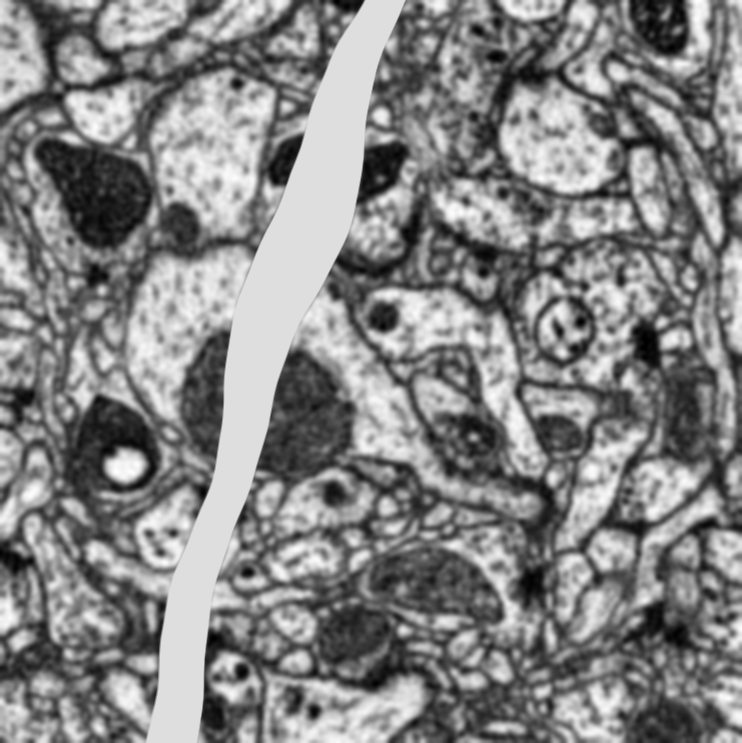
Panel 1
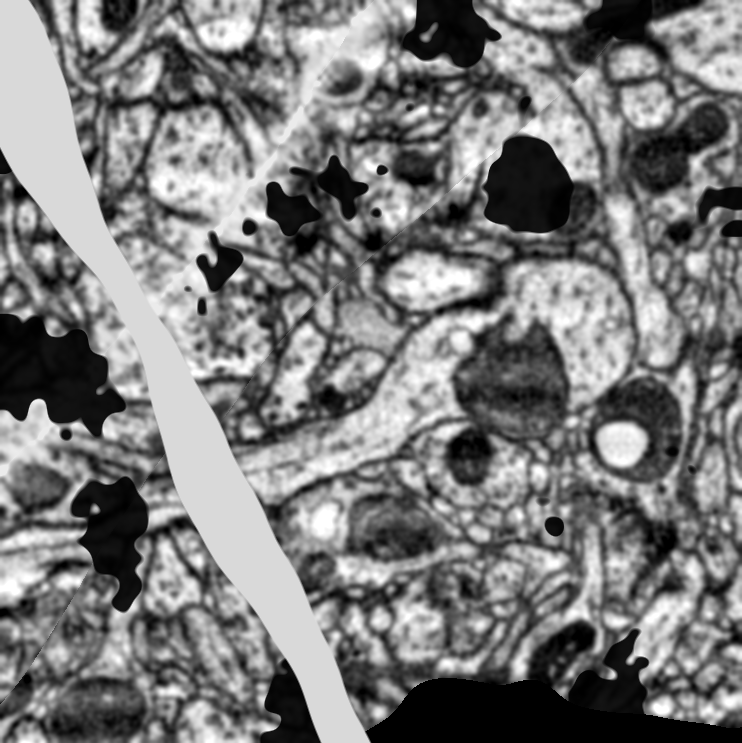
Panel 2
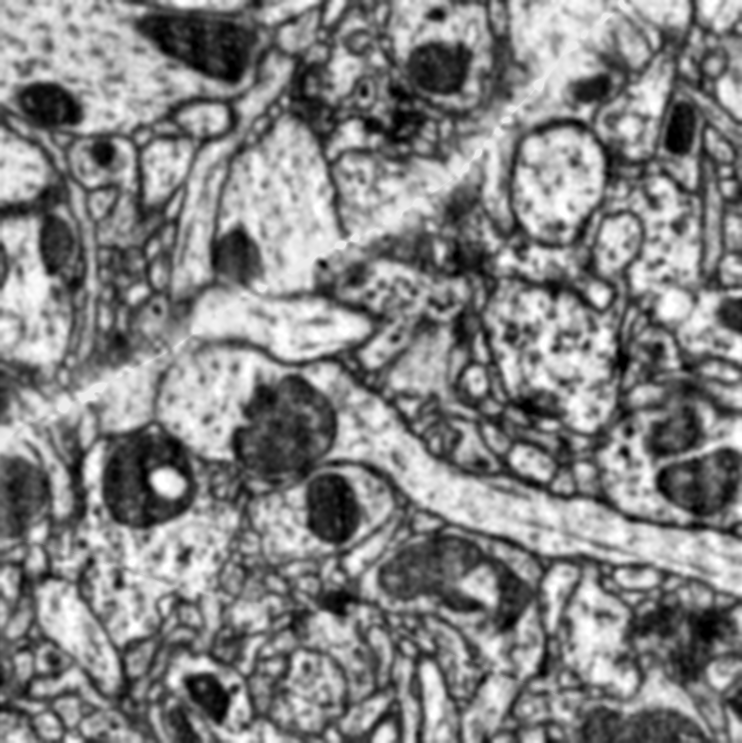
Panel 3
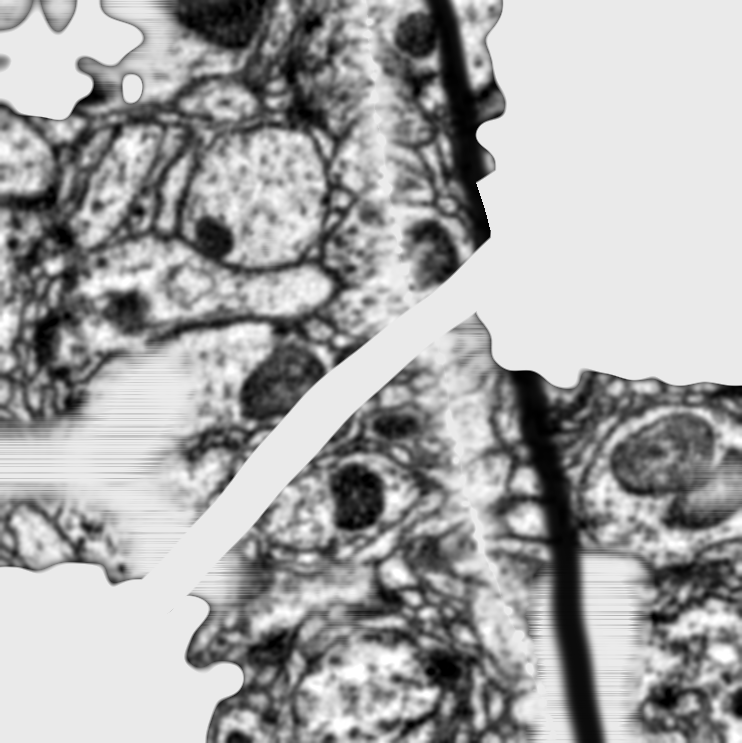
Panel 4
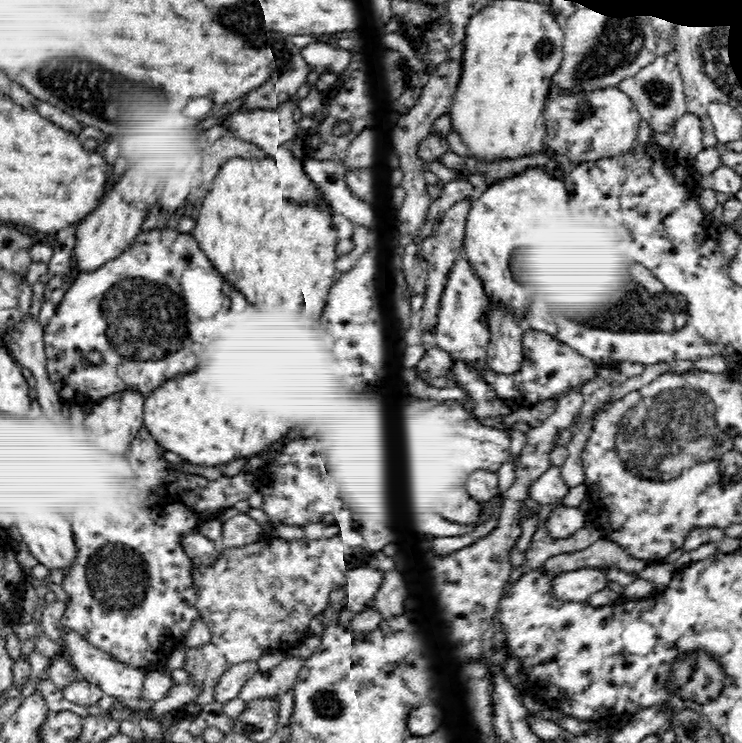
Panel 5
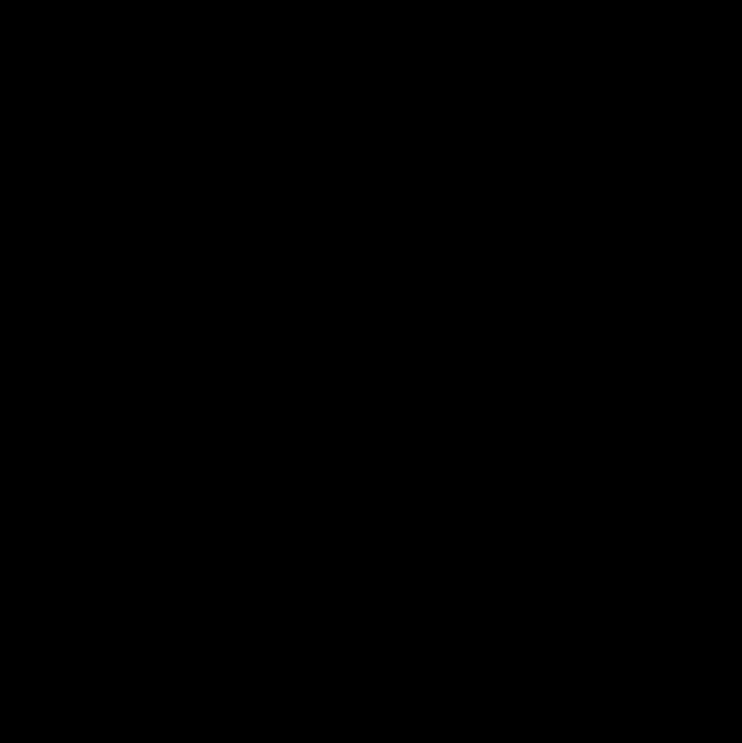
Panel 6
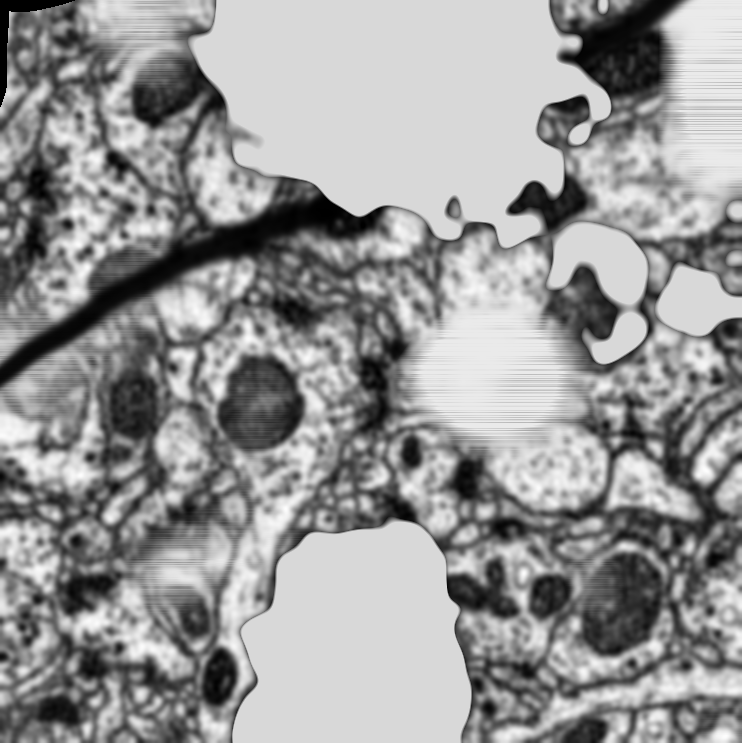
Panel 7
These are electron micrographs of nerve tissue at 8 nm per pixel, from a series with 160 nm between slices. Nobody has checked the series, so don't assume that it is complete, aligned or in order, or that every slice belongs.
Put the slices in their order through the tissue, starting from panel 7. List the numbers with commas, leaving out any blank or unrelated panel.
7, 5, 4, 3, 2, 1

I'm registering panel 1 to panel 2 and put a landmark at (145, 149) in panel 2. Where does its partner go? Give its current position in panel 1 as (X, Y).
(625, 146)

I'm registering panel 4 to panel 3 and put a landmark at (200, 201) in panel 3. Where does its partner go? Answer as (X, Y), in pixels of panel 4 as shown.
(174, 170)

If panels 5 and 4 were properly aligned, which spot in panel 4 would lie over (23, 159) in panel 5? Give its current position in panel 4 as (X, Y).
(5, 150)

